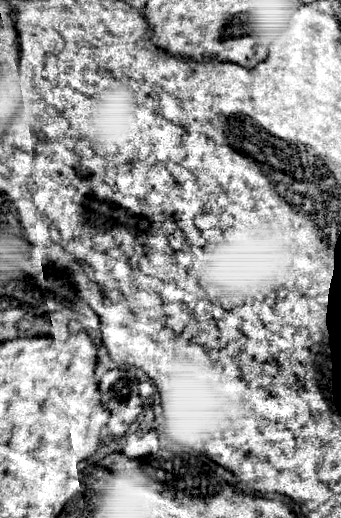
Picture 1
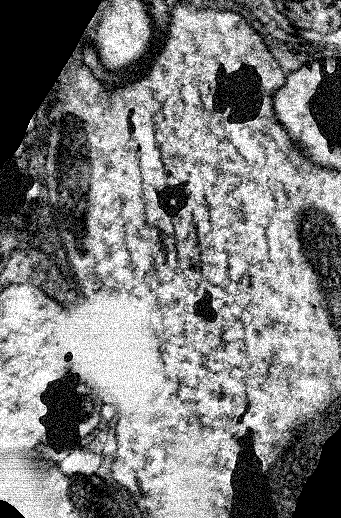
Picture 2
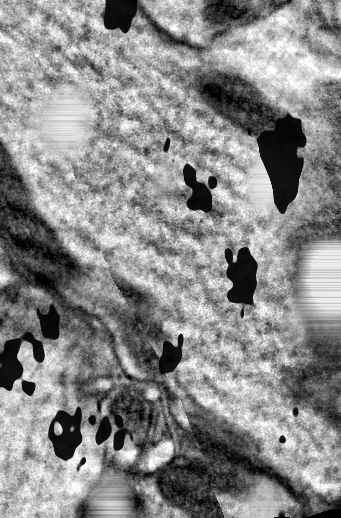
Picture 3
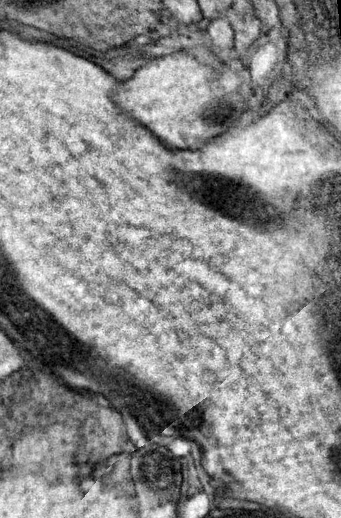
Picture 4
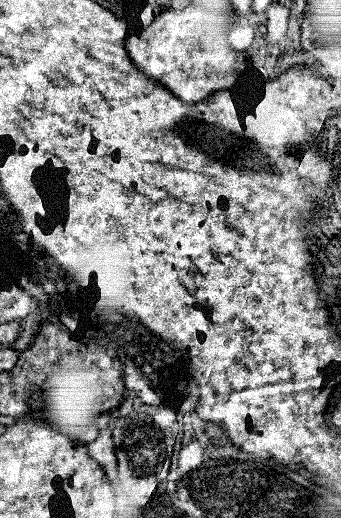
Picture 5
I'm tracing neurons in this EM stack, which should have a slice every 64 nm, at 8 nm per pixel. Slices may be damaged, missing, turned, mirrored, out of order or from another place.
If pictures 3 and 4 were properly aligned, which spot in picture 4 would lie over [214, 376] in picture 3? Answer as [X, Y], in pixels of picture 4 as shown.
[260, 459]

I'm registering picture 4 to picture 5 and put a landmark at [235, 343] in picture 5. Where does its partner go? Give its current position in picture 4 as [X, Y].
[238, 393]

